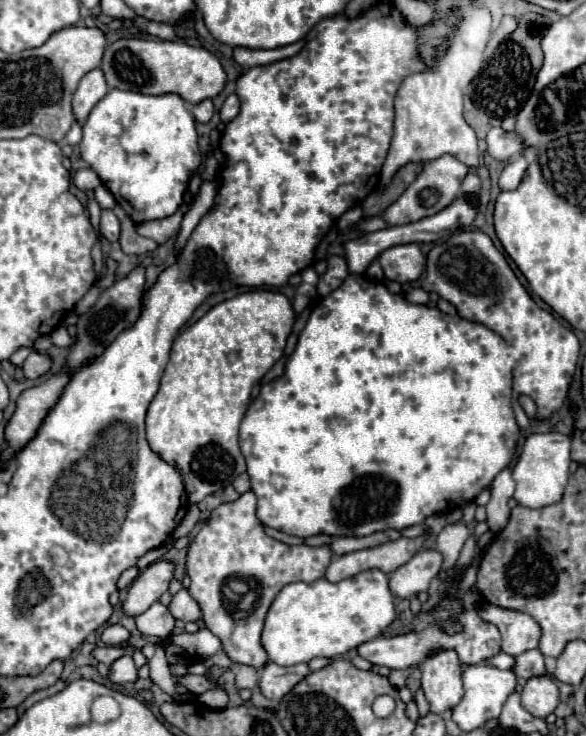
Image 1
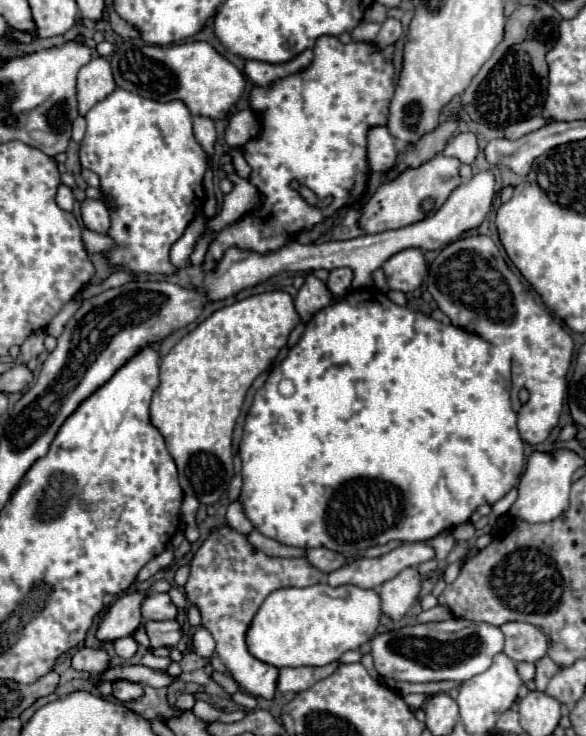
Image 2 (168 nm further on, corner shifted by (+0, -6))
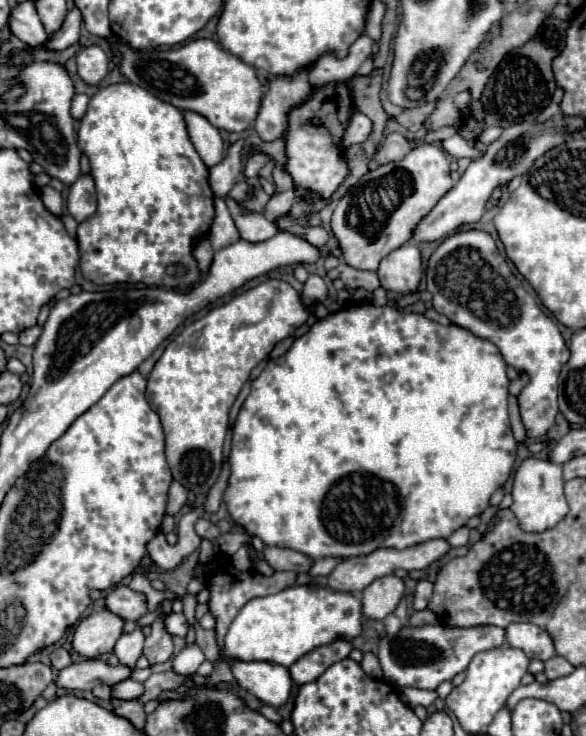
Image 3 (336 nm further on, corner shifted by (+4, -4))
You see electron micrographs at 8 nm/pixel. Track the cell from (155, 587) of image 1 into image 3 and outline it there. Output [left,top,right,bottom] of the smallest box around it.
[73,609,123,659]

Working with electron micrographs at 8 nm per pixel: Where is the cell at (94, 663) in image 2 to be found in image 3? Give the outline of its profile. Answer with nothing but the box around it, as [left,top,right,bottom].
[49,649,71,669]

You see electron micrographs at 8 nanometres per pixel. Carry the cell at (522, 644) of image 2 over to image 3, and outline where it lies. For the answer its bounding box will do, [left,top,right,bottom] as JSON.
[505,623,555,661]

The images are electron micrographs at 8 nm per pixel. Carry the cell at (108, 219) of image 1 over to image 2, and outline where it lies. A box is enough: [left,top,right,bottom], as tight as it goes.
[81,199,111,235]

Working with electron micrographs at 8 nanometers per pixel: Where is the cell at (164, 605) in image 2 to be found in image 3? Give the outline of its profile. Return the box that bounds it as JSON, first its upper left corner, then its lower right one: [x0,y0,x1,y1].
[105,585,147,621]

